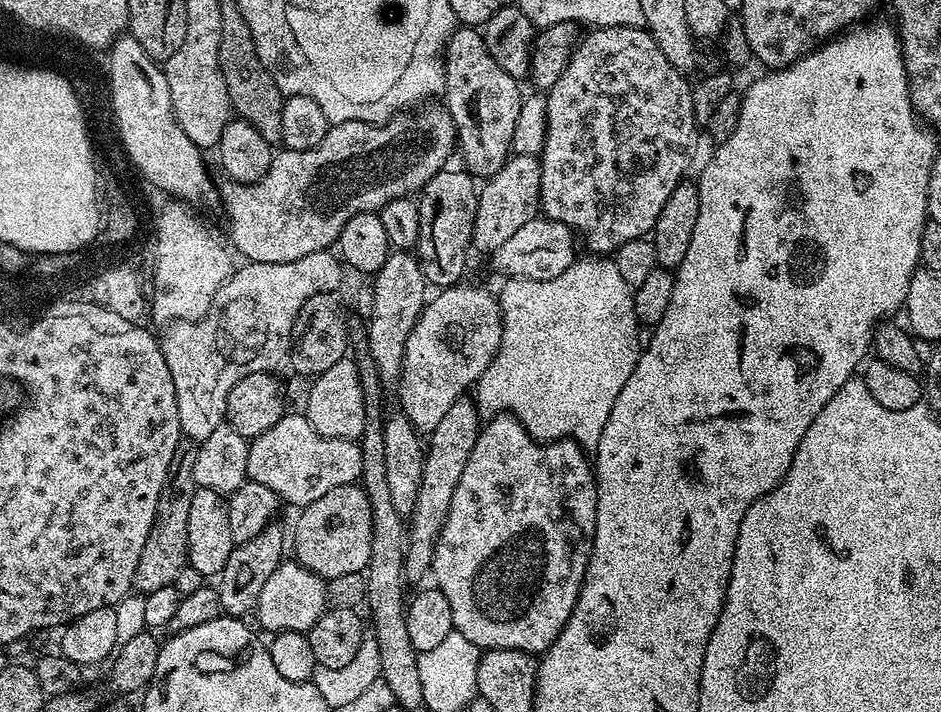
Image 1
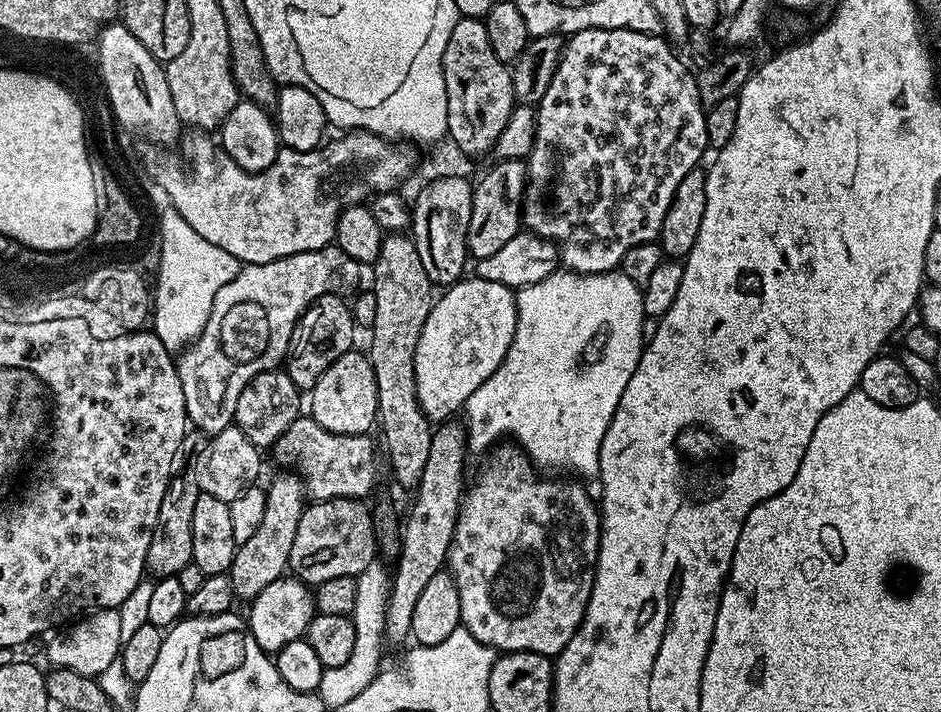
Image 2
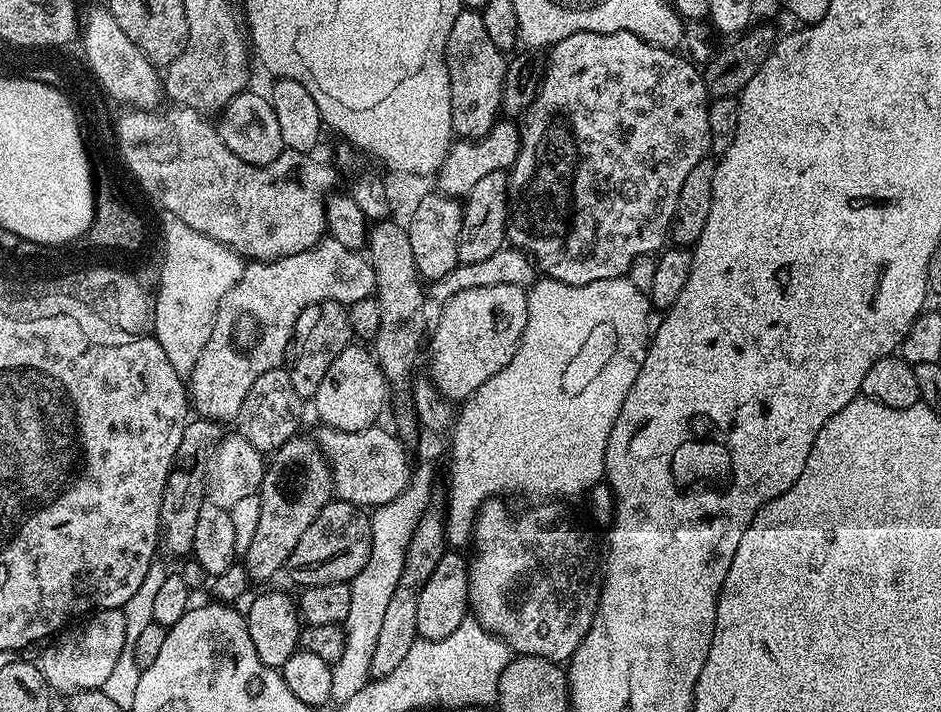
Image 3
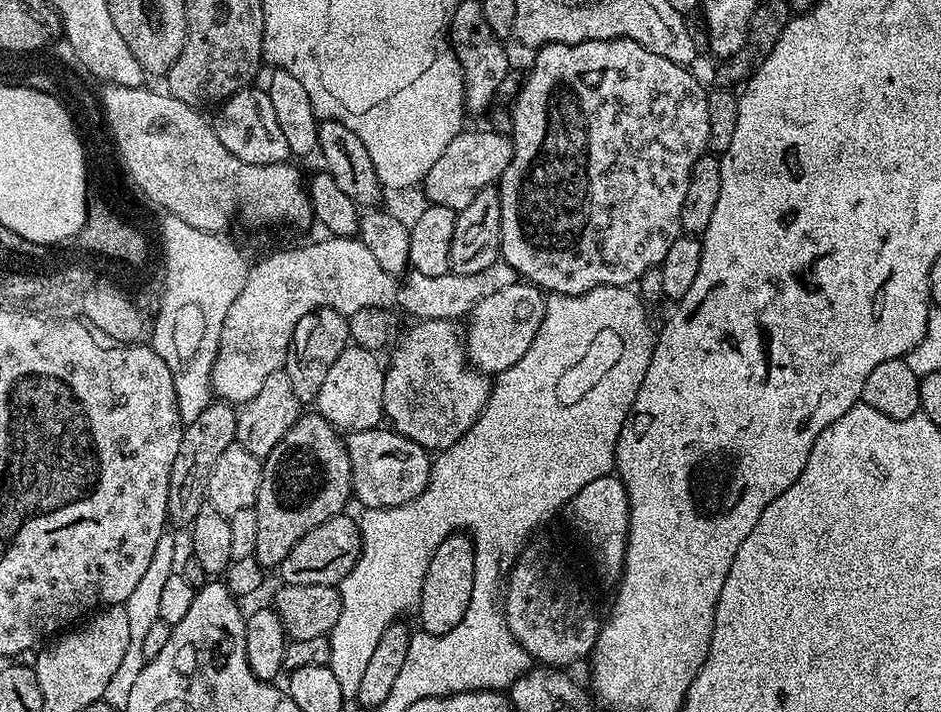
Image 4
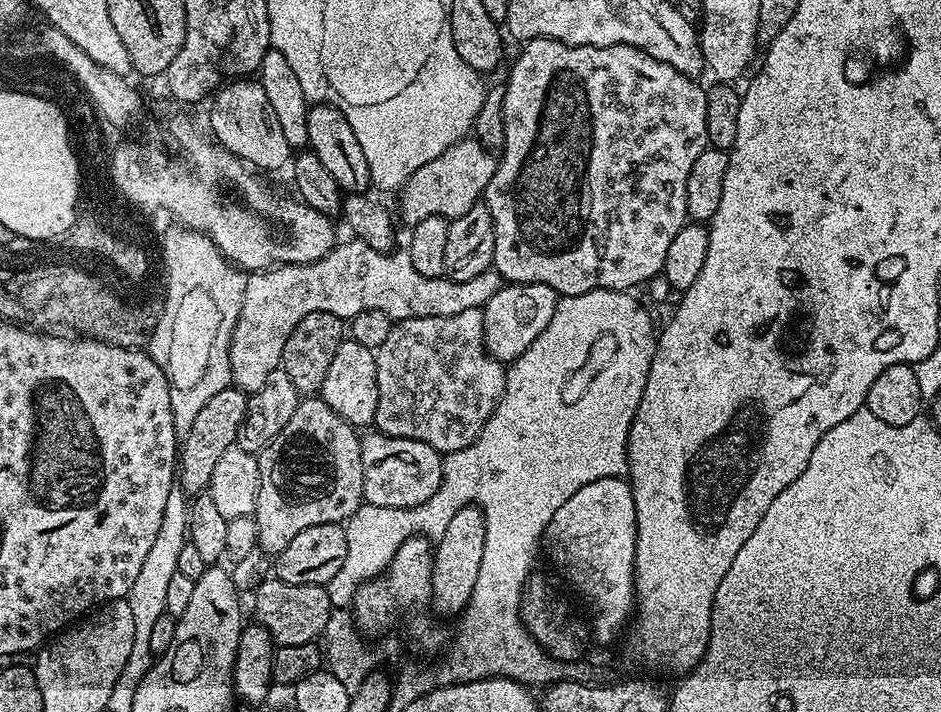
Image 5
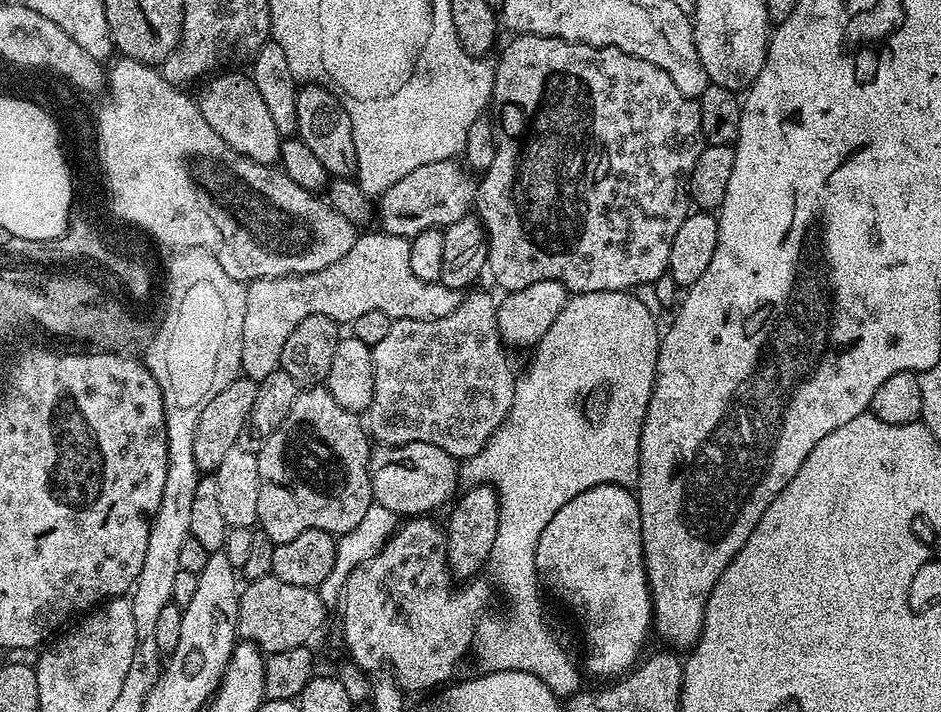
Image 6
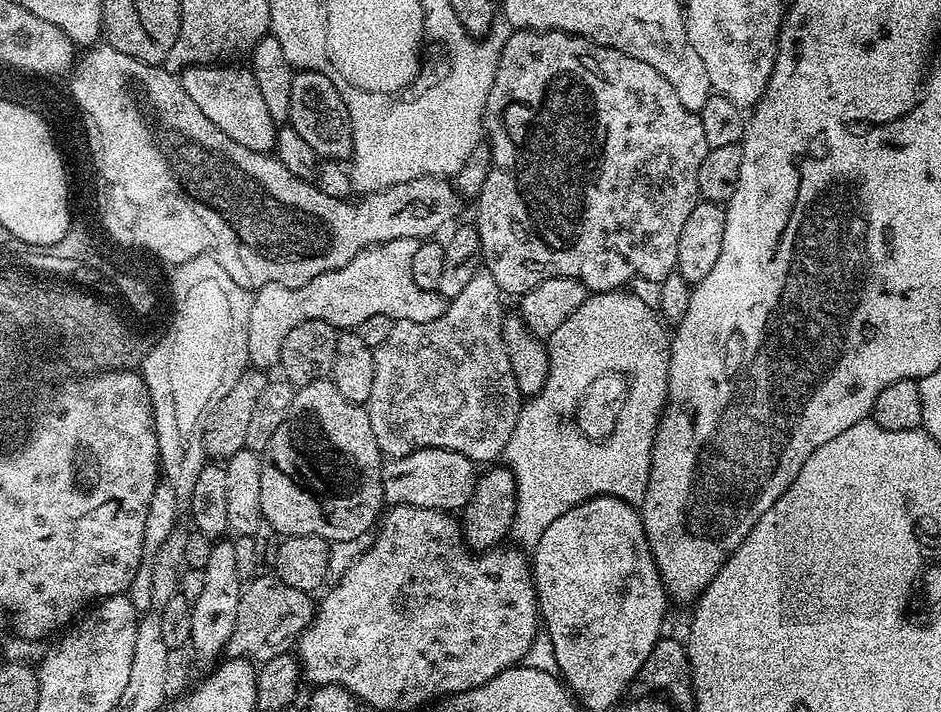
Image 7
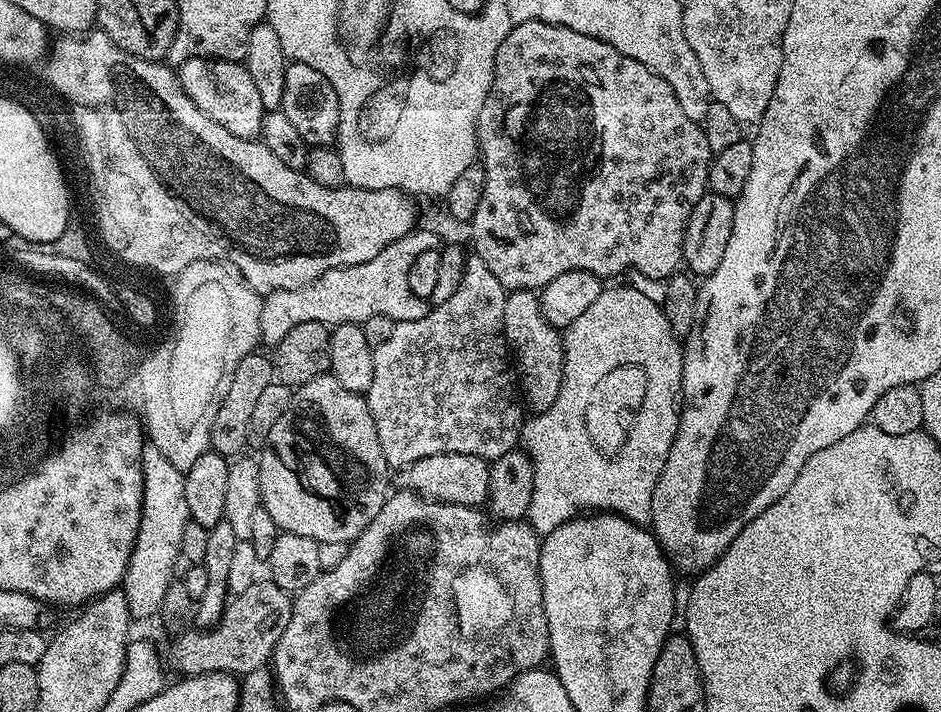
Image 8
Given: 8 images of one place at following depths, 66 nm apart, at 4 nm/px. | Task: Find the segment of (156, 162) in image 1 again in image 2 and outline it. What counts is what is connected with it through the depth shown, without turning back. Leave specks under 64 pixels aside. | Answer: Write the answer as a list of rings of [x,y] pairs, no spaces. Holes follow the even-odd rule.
[[[122,22],[107,24],[100,31],[97,40],[98,52],[94,60],[98,65],[98,72],[100,68],[100,76],[104,79],[104,88],[108,91],[108,104],[112,107],[117,122],[125,124],[132,132],[141,132],[146,139],[153,140],[156,144],[172,143],[176,135],[178,135],[177,138],[181,135],[182,121],[174,110],[174,98],[170,98],[170,86],[166,82],[164,73],[165,65],[156,60],[154,54],[150,54],[150,50],[146,50],[146,46],[142,46],[142,42],[138,42],[138,38],[134,38],[134,34],[130,34],[130,30]]]

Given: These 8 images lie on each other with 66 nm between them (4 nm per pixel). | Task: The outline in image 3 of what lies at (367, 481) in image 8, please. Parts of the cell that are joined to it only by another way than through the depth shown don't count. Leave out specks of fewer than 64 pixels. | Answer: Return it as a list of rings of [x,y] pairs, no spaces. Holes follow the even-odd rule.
[[[297,434],[281,448],[271,453],[264,469],[264,482],[258,493],[262,506],[262,518],[250,542],[250,550],[242,553],[242,563],[248,571],[249,581],[268,580],[271,576],[281,575],[287,565],[298,538],[310,527],[310,522],[333,499],[332,465],[320,451],[315,439]]]

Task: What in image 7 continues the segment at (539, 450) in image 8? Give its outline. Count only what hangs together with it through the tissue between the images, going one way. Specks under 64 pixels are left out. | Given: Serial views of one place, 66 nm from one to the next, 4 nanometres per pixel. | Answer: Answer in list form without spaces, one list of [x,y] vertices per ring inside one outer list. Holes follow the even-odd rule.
[[[617,290],[615,292],[593,292],[588,295],[582,302],[582,306],[578,306],[578,310],[574,310],[574,314],[570,314],[570,318],[566,318],[566,322],[562,322],[562,326],[558,326],[558,330],[554,330],[554,334],[547,337],[546,347],[548,349],[548,373],[546,374],[546,382],[540,387],[539,392],[535,396],[523,401],[520,413],[518,414],[518,422],[514,426],[514,432],[510,434],[510,440],[506,442],[502,453],[503,463],[514,474],[516,479],[516,516],[512,519],[511,539],[521,549],[531,550],[538,546],[538,538],[542,538],[542,534],[546,534],[546,526],[550,526],[550,522],[554,522],[554,518],[562,518],[562,514],[566,514],[566,510],[570,510],[574,506],[578,506],[582,502],[586,502],[591,496],[613,496],[614,498],[622,498],[628,504],[637,506],[643,504],[644,495],[646,494],[646,482],[650,474],[650,462],[652,461],[652,447],[656,441],[656,427],[660,425],[660,420],[654,420],[654,412],[658,406],[664,406],[668,400],[668,371],[670,370],[670,350],[672,349],[672,341],[670,339],[669,329],[666,327],[665,321],[658,315],[657,309],[652,308],[640,296],[628,292],[632,290]],[[642,366],[642,398],[646,398],[646,408],[642,408],[642,424],[630,424],[630,438],[626,442],[626,462],[624,466],[618,466],[618,458],[612,452],[612,458],[604,456],[604,448],[600,446],[590,446],[592,438],[584,436],[579,424],[576,421],[577,403],[581,399],[581,393],[591,386],[592,382],[598,380],[601,375],[612,374],[612,368],[636,368]]]

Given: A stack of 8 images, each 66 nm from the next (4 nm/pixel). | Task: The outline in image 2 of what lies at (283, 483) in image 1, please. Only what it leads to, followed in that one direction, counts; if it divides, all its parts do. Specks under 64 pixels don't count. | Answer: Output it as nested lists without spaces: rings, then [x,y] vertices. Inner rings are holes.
[[[301,414],[300,417],[294,421],[294,423],[288,427],[286,430],[286,434],[282,434],[280,438],[278,438],[275,444],[272,445],[270,452],[271,455],[276,455],[276,460],[283,466],[285,469],[292,470],[298,473],[301,480],[304,482],[304,487],[306,489],[307,495],[311,497],[313,501],[317,500],[333,500],[334,498],[342,498],[345,496],[346,498],[350,498],[351,500],[357,498],[368,498],[368,495],[372,492],[372,487],[376,484],[376,448],[378,452],[378,444],[372,441],[373,437],[371,435],[365,434],[362,436],[347,436],[346,434],[330,434],[330,430],[322,430],[322,426],[318,426],[318,422],[314,422],[312,420],[311,415],[308,414]]]

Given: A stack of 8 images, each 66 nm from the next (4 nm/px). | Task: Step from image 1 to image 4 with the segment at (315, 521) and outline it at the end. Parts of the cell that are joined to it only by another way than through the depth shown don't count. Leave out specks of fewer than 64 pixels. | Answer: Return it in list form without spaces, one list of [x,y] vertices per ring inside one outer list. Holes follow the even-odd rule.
[[[341,514],[322,522],[322,526],[314,526],[314,530],[306,533],[286,554],[284,561],[278,565],[281,581],[284,584],[310,586],[311,584],[339,585],[350,570],[354,570],[356,560],[360,556],[360,525],[348,514]]]

